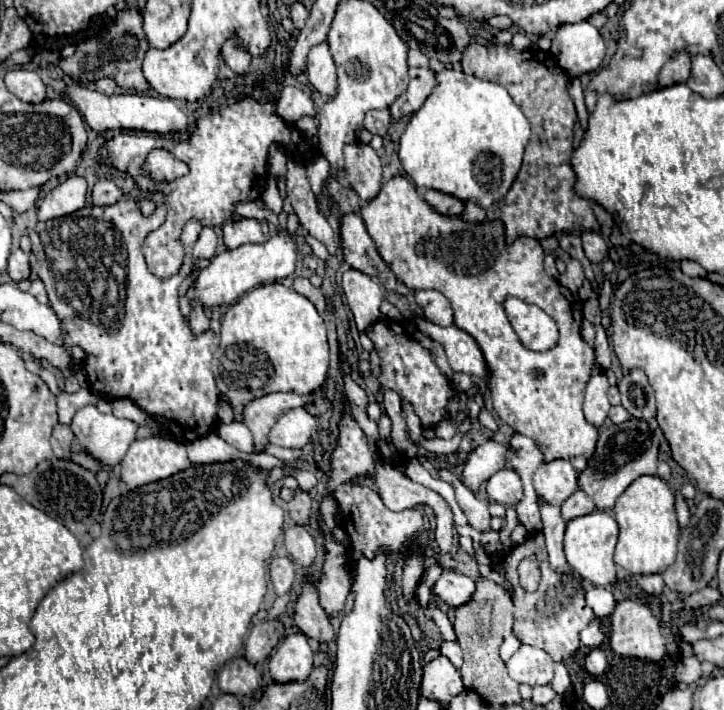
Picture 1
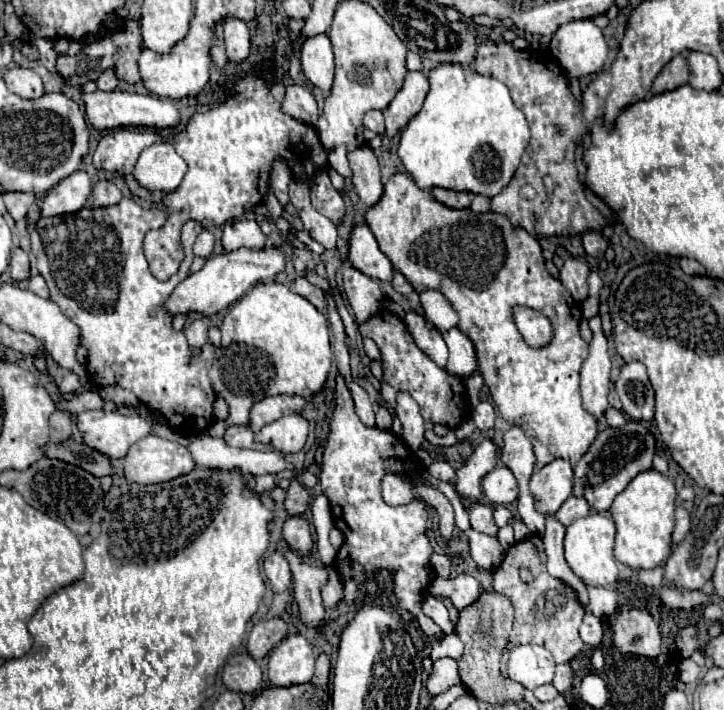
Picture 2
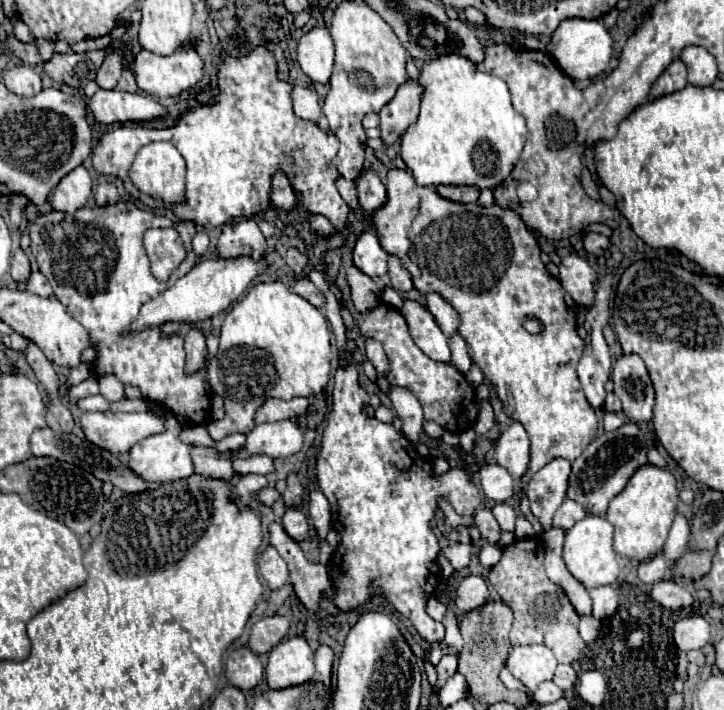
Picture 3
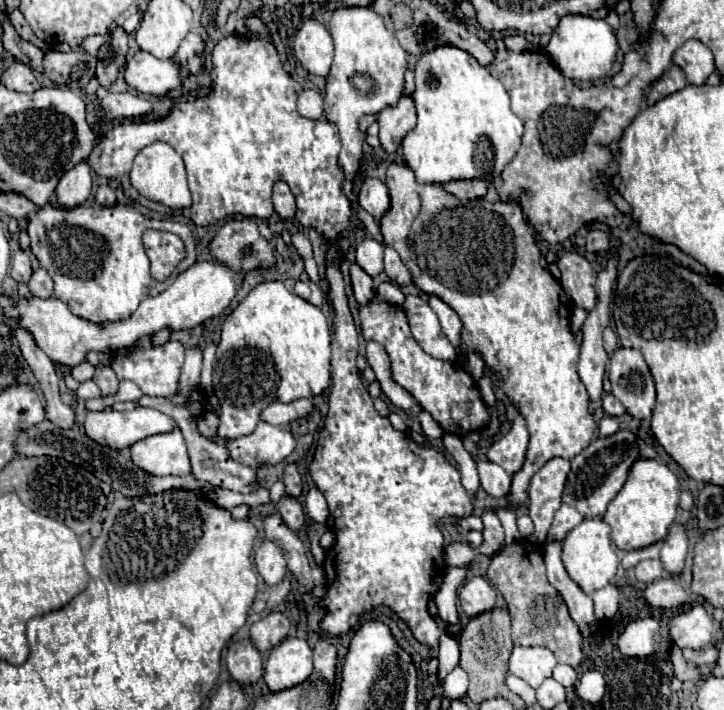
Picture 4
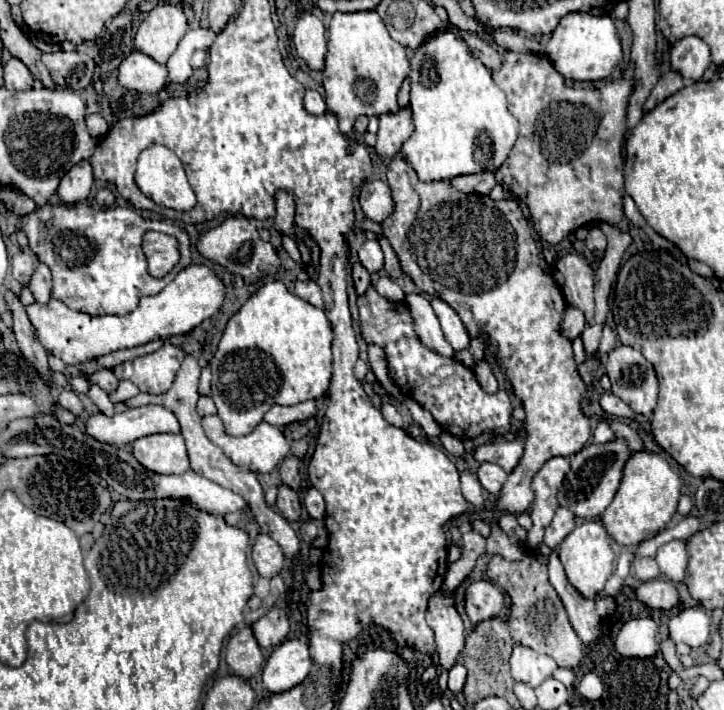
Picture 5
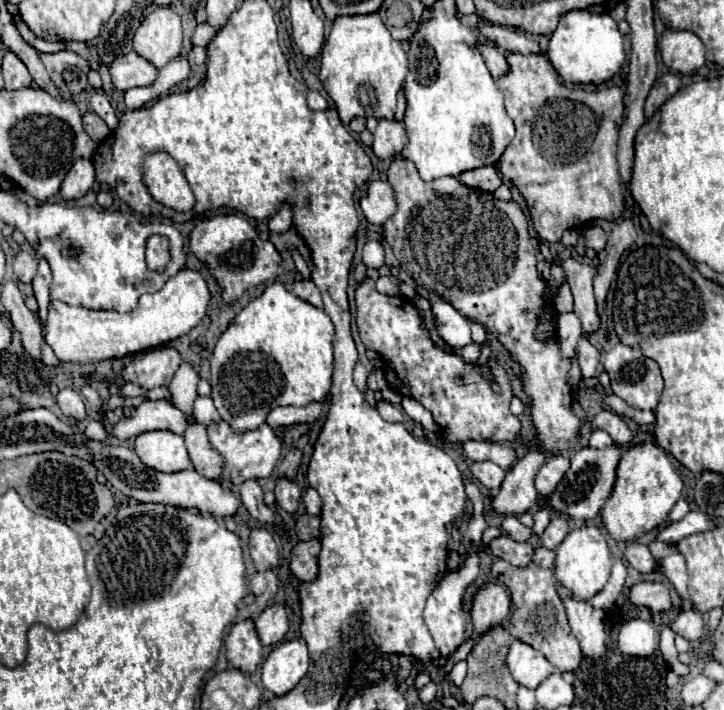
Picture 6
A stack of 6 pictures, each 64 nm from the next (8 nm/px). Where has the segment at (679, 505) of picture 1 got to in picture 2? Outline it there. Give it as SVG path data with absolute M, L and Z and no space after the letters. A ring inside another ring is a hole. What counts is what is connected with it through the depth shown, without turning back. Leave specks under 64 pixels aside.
M678 506L676 508L676 526L672 532L672 546L678 546L686 538L688 530L690 530L690 514L682 506Z

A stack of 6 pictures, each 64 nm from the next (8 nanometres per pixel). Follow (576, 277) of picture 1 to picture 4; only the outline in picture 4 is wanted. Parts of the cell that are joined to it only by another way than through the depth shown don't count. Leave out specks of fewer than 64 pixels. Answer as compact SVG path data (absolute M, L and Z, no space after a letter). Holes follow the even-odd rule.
M568 252L558 260L558 268L562 272L560 284L564 292L572 298L576 306L590 312L596 304L596 292L594 292L596 272L592 270L590 262L576 252Z

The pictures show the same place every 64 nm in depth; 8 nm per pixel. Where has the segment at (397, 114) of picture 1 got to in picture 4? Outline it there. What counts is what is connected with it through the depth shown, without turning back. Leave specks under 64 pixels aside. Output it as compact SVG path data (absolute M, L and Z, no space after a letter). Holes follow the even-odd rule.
M402 96L394 108L384 108L378 114L380 124L380 146L384 152L392 154L398 150L404 136L416 126L416 108L410 96Z

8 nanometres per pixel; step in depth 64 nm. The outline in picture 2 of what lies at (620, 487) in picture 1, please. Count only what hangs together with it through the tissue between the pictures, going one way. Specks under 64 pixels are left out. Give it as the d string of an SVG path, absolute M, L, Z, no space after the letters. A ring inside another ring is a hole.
M628 420L620 428L602 430L586 454L580 458L580 462L574 466L572 496L584 498L596 512L608 512L612 500L630 484L630 480L636 474L652 468L654 450L654 436L644 424L636 420Z

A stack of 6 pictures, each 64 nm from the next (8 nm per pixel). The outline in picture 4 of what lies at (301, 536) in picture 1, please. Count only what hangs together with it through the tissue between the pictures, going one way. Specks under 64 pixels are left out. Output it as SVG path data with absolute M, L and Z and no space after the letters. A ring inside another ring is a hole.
M284 494L280 498L280 502L276 504L282 520L292 528L292 530L300 530L304 526L304 510L300 506L300 502L294 496Z

